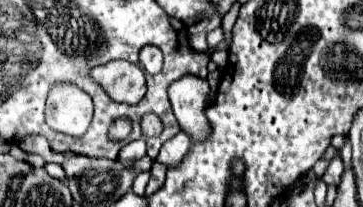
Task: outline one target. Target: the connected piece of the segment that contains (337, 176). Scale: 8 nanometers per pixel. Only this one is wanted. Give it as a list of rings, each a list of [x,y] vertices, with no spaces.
[[[335,157],[335,159],[331,161],[331,165],[329,165],[329,169],[325,171],[323,181],[325,181],[327,185],[337,185],[337,183],[341,181],[341,171],[343,171],[343,163],[341,163],[339,157]]]

